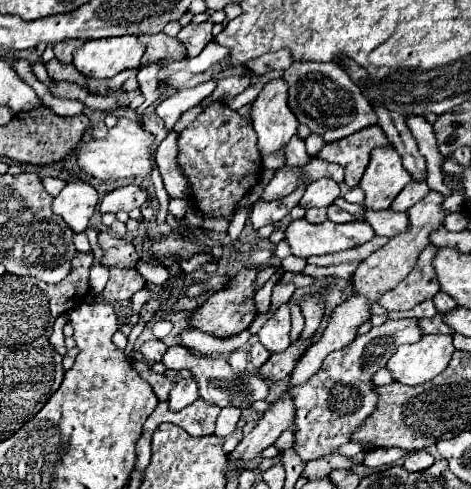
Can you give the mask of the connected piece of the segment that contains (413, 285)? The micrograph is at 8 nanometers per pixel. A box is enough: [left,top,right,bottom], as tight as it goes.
[380,244,438,312]

